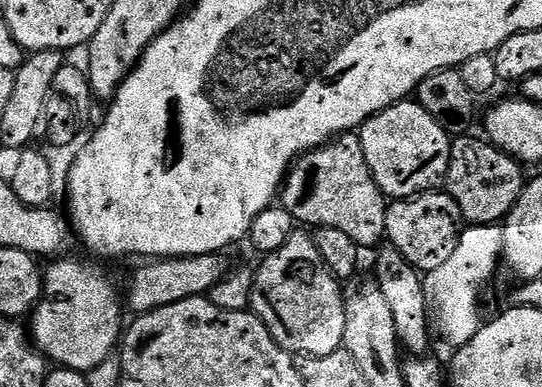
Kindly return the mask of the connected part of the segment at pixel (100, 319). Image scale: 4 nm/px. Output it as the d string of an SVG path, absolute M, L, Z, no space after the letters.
M56 259L52 265L43 270L44 295L40 298L39 305L32 310L30 322L30 337L35 348L43 353L49 362L65 369L78 369L90 371L98 367L106 358L113 356L112 349L121 344L122 325L120 329L120 305L122 309L122 297L116 294L114 286L108 282L108 277L96 265L88 261L64 261L68 259Z

